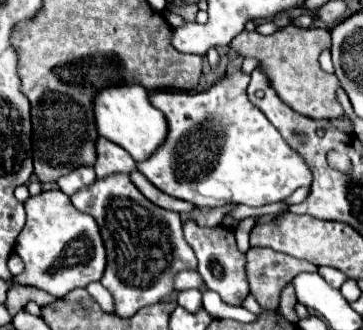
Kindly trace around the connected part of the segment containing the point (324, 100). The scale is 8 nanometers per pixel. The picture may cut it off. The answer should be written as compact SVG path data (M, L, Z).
M293 25L281 27L273 35L259 35L257 31L247 33L241 31L229 45L235 55L257 59L257 69L263 71L277 91L283 103L291 105L297 113L313 119L329 119L341 117L343 109L337 101L337 89L341 89L339 79L335 75L327 75L319 67L319 55L323 49L331 47L331 35L325 29L299 29Z

